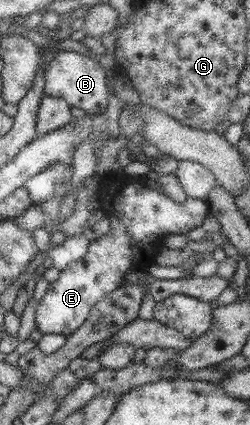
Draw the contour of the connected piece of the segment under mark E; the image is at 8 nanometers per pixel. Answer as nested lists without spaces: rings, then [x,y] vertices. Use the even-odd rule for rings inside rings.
[[[112,181],[112,183],[106,185],[106,191],[108,189],[112,191],[112,195],[117,193],[122,197],[119,201],[112,201],[108,196],[105,200],[101,200],[101,208],[105,217],[108,217],[111,222],[111,230],[108,234],[97,238],[96,241],[92,241],[90,243],[90,254],[70,263],[66,269],[59,273],[58,279],[49,285],[48,292],[44,295],[35,311],[37,329],[42,334],[51,333],[69,336],[74,333],[88,319],[92,307],[118,288],[125,280],[127,273],[130,271],[142,271],[142,269],[152,265],[154,255],[156,255],[158,236],[169,234],[186,236],[195,227],[200,227],[204,223],[206,215],[209,214],[210,205],[206,202],[206,199],[189,197],[184,203],[176,203],[160,189],[152,190],[139,182],[132,182],[118,192],[118,183]]]

